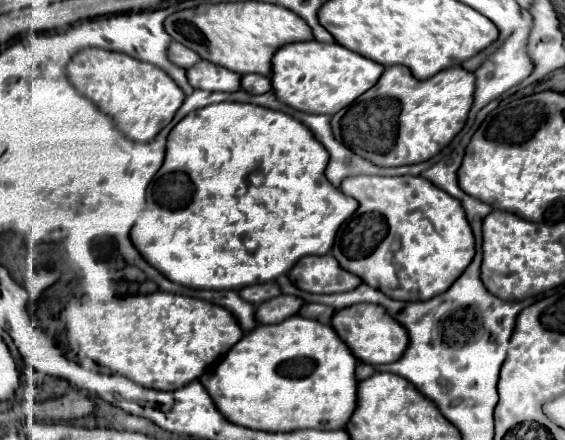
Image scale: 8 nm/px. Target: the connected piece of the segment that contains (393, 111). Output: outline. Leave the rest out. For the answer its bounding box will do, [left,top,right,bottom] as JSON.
[332,66,476,166]

